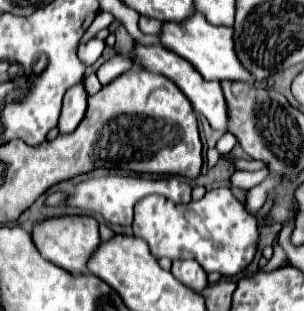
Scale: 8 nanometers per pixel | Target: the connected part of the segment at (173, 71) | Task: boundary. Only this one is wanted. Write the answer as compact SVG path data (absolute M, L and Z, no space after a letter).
M135 45L135 53L141 57L141 63L145 65L145 69L149 69L151 73L163 73L165 77L169 77L185 93L185 97L191 101L193 109L199 115L203 115L215 131L221 131L221 133L229 131L229 107L227 107L219 81L205 81L197 73L197 69L193 69L193 65L189 65L189 61L181 61L181 57L177 57L175 53L169 53L169 49L163 49L159 45L157 47Z

